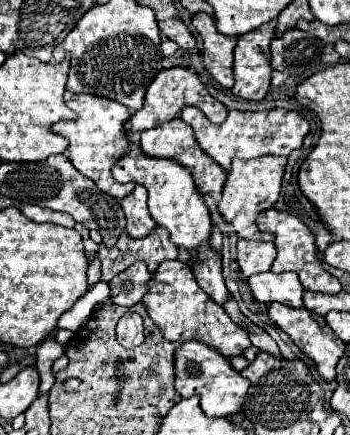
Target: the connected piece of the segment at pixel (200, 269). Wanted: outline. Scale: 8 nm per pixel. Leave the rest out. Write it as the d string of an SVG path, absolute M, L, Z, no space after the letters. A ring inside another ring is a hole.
M209 244L201 246L199 252L201 252L201 256L199 256L201 260L191 264L195 280L219 306L223 306L231 294L221 276L221 256L215 254Z

